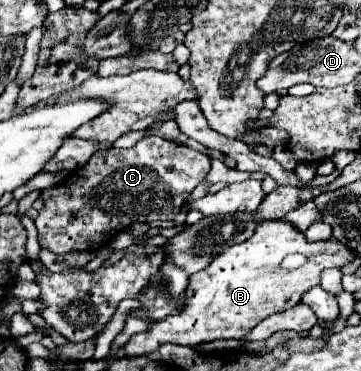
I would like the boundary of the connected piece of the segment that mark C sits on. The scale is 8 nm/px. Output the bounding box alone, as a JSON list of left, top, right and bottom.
[34,135,210,253]

